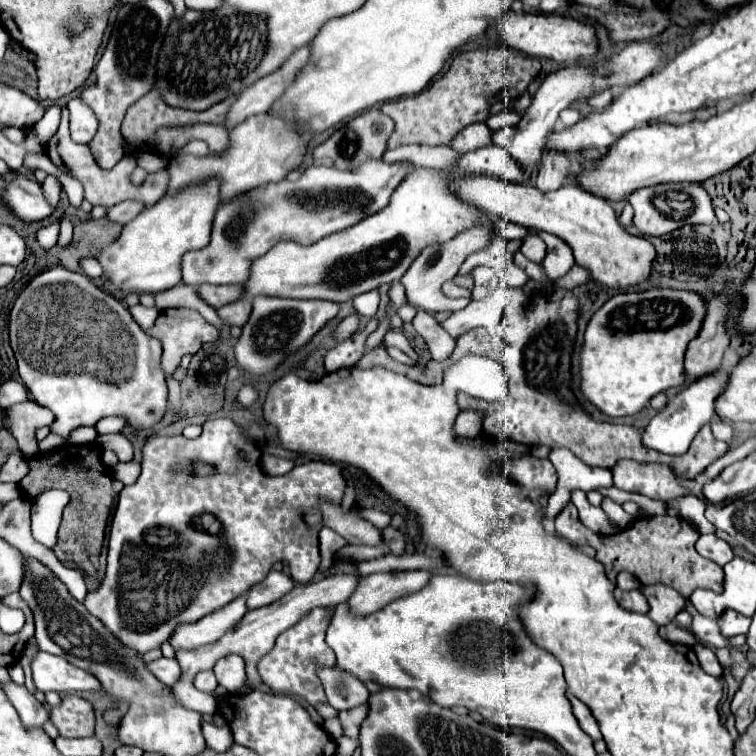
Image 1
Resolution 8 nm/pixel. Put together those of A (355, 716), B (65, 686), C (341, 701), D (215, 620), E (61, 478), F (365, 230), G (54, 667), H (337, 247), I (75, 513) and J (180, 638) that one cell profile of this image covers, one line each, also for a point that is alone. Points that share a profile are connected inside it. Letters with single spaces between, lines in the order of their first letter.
A
B G
C
D J
E I
F H

